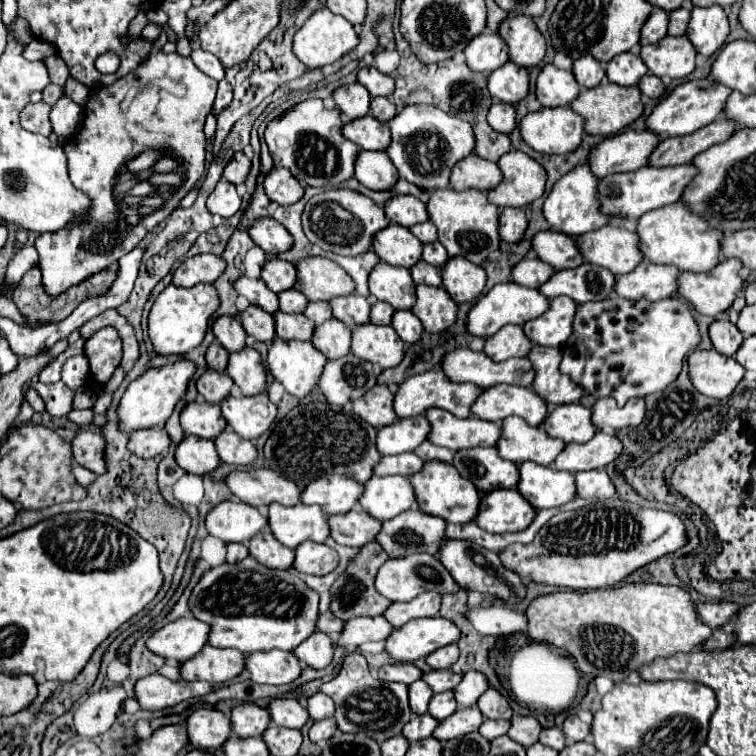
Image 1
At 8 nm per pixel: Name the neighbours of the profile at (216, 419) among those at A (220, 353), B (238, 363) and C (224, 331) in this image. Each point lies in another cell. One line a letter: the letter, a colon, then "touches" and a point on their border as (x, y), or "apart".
A: apart
B: apart
C: apart

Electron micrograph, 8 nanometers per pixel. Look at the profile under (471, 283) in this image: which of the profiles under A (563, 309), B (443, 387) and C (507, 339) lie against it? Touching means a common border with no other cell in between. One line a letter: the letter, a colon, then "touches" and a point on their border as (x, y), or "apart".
A: apart
B: apart
C: apart

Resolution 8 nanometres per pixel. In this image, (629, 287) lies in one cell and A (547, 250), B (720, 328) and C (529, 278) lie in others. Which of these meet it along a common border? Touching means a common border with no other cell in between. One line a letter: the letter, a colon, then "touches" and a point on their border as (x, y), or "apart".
A: apart
B: apart
C: apart

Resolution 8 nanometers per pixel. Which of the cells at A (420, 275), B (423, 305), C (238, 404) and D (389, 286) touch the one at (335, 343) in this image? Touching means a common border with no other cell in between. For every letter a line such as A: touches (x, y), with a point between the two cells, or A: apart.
A: apart
B: apart
C: apart
D: apart

